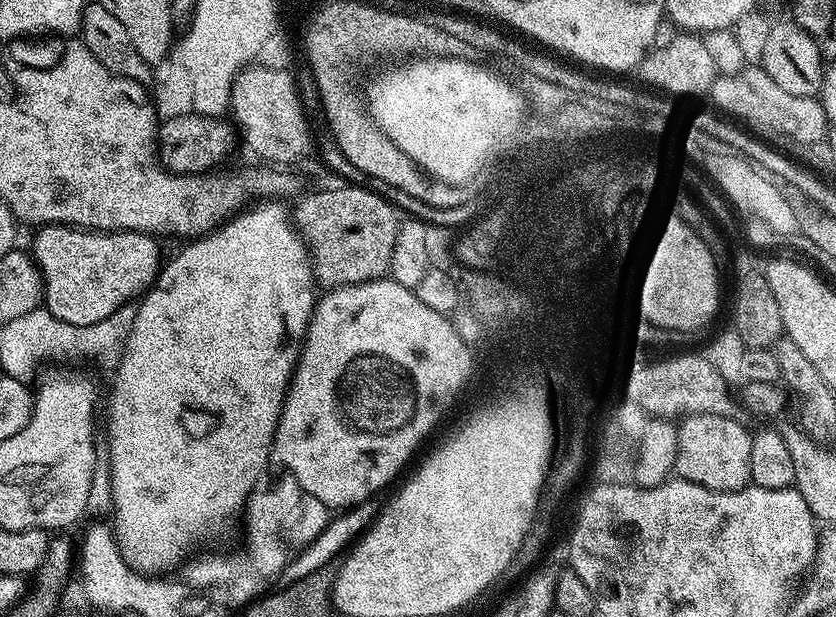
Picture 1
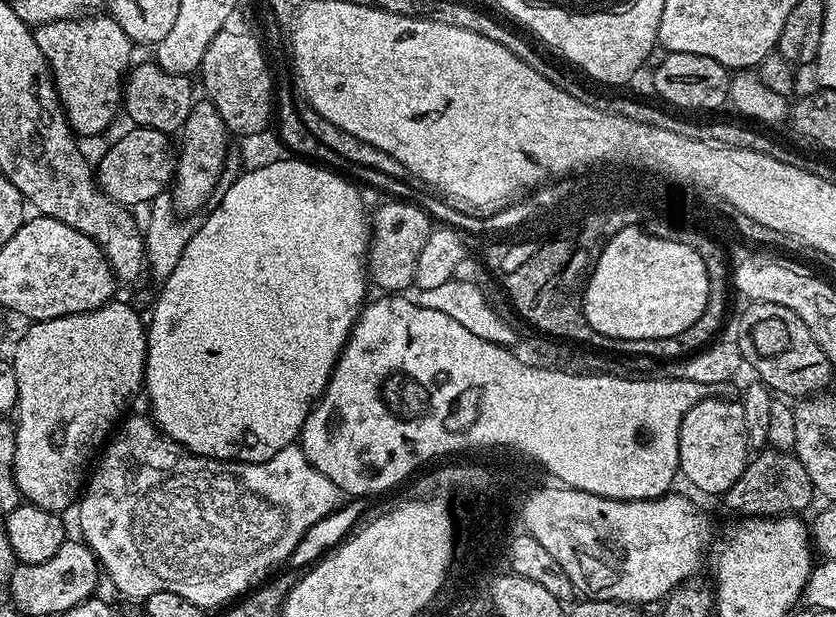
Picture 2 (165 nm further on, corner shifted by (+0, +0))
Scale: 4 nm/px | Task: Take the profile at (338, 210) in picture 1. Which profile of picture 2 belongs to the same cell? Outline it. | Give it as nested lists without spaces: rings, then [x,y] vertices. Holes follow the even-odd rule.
[[[399,198],[389,199],[380,209],[370,216],[372,239],[368,246],[366,257],[366,272],[371,283],[376,284],[388,294],[404,294],[416,282],[416,267],[418,254],[422,254],[422,246],[430,238],[434,221],[419,203],[405,202]],[[376,283],[376,284],[375,284]]]

